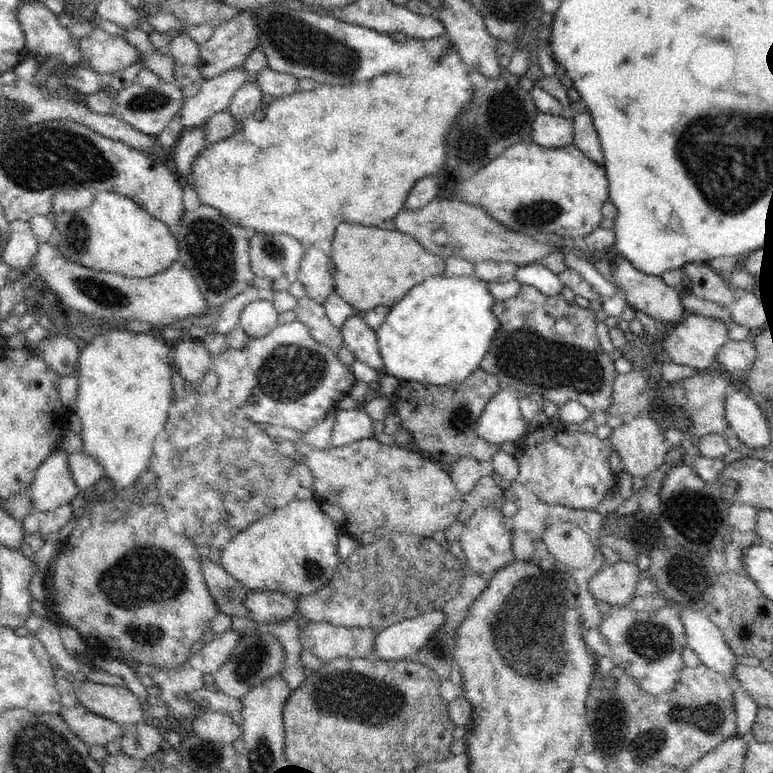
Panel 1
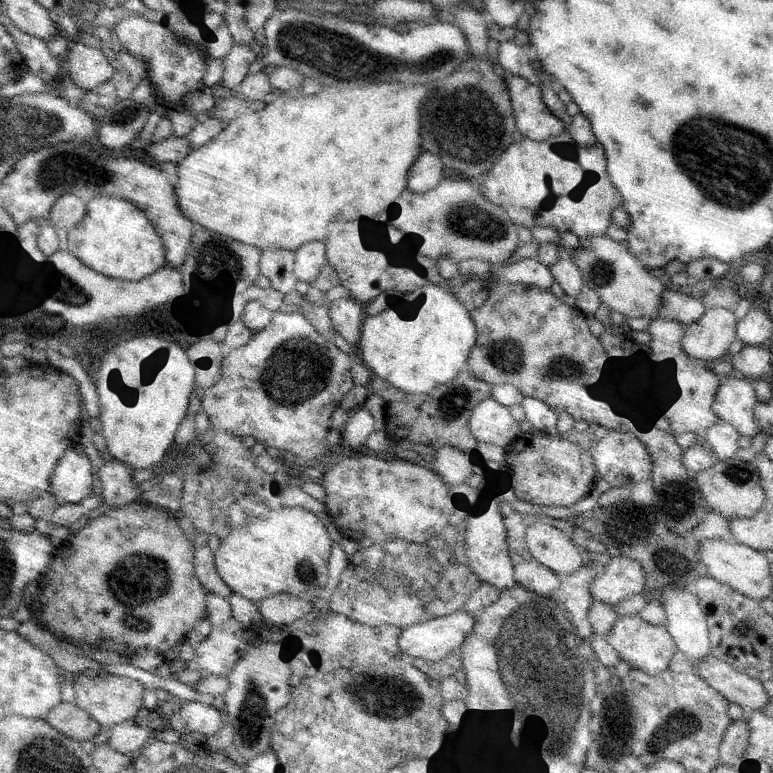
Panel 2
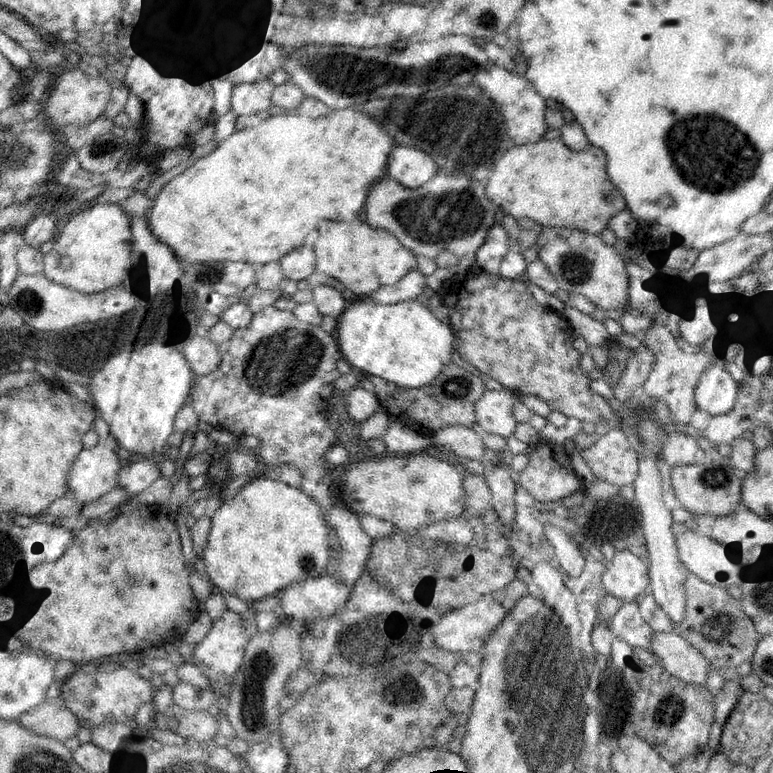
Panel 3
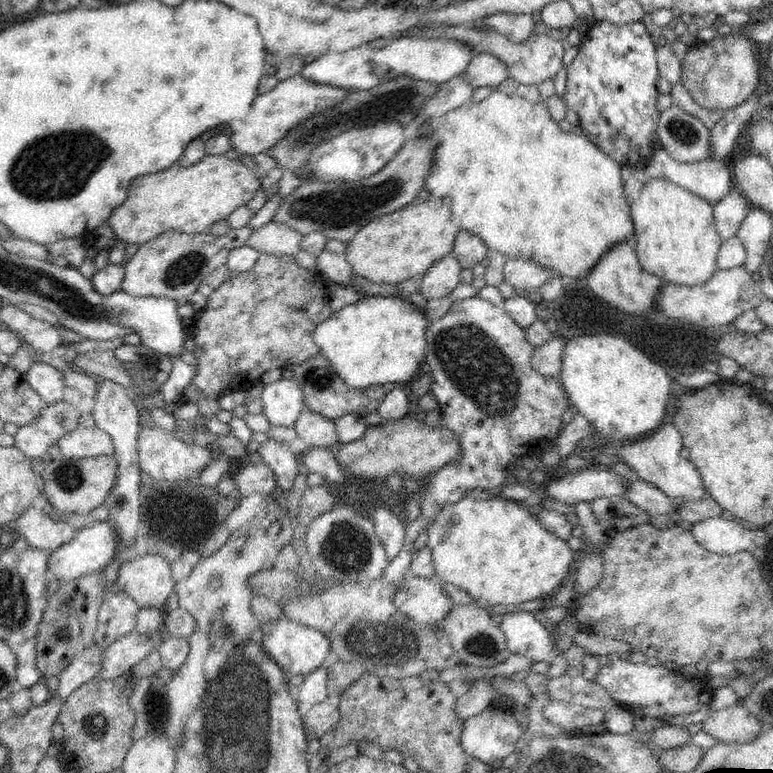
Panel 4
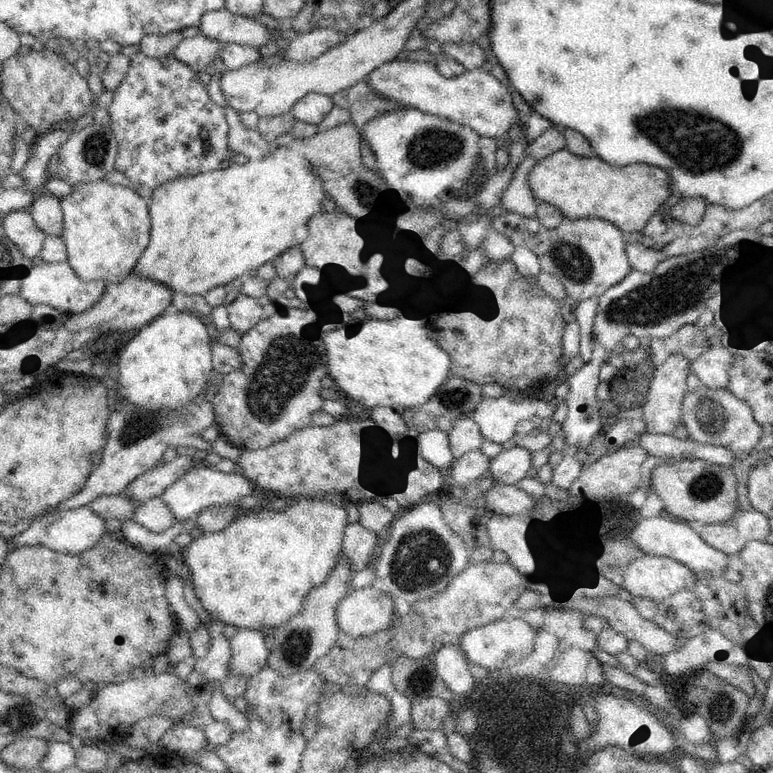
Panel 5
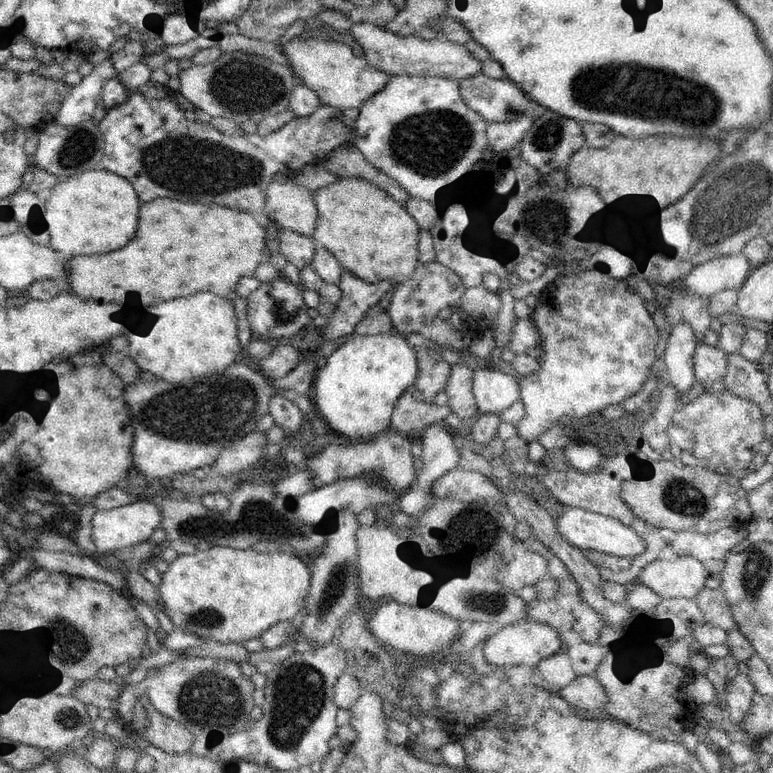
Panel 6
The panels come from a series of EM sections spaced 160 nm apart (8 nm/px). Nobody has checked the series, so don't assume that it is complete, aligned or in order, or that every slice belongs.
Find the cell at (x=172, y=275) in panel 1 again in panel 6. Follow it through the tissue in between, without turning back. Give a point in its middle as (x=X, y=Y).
(x=16, y=262)

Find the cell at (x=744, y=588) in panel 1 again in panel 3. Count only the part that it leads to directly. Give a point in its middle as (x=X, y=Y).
(x=713, y=622)

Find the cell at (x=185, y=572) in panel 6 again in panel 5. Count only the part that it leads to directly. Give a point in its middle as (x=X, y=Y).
(x=258, y=572)

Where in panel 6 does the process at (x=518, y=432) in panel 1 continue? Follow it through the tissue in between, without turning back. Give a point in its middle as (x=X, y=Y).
(x=494, y=392)

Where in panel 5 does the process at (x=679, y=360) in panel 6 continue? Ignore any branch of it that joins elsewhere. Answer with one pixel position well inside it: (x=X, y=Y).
(x=662, y=413)

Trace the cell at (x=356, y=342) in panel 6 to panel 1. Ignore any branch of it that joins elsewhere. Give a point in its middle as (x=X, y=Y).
(x=437, y=335)

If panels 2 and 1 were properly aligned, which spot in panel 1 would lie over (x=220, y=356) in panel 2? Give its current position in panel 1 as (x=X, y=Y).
(x=216, y=353)

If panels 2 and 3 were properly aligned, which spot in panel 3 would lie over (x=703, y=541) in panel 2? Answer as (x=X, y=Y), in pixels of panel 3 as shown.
(x=692, y=538)

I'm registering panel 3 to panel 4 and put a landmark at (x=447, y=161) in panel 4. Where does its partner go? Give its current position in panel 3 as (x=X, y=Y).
(x=329, y=180)

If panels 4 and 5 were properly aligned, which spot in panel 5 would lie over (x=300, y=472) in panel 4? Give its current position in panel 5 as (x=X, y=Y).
(x=474, y=489)

